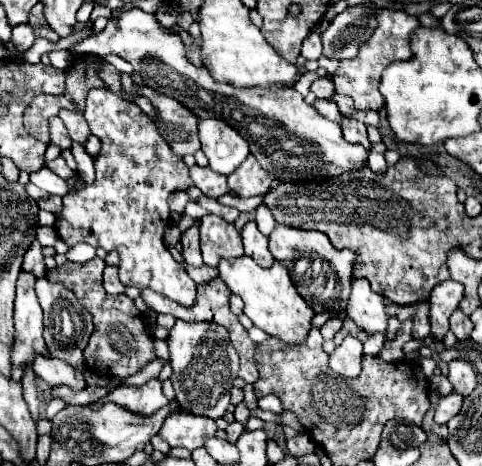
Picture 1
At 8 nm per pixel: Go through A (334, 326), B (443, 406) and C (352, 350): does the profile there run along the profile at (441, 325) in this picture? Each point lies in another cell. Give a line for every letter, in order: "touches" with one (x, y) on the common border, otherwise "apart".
A: apart
B: apart
C: apart

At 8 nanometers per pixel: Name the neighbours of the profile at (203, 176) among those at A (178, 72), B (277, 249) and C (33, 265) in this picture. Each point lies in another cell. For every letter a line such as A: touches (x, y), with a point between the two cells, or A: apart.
A: apart
B: apart
C: apart

